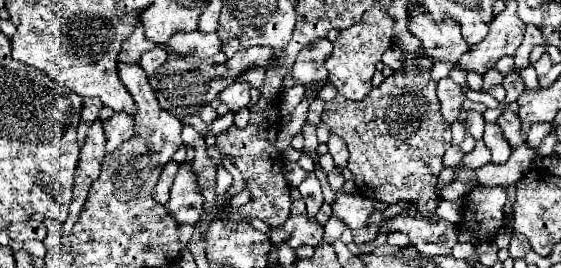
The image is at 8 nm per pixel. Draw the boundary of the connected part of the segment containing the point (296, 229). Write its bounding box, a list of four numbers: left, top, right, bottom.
[268,199,324,249]

